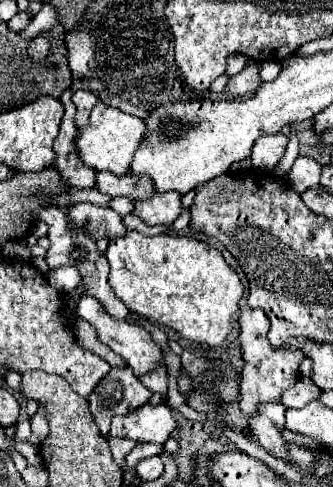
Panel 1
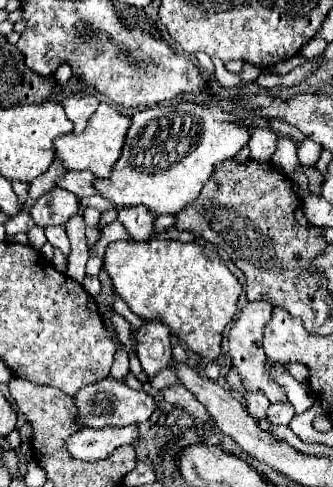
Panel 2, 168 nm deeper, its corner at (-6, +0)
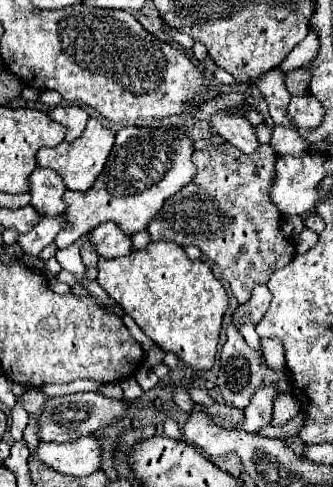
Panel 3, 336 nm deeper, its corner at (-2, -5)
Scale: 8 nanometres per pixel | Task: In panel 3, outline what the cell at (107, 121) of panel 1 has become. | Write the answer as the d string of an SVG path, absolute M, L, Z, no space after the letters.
M91 117L87 121L87 127L85 127L83 135L79 139L75 139L75 143L63 141L53 149L41 149L37 153L37 163L39 163L39 167L55 169L63 177L67 189L85 191L85 189L91 189L91 185L95 183L95 179L103 171L113 143L115 143L115 131L105 127L105 125L101 125L95 117Z

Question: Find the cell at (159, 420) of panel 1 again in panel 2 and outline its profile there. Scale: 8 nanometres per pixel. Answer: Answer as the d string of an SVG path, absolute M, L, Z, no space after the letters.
M115 426L115 428L81 428L73 432L67 440L67 450L71 456L83 462L95 462L111 456L111 452L123 444L133 444L139 440L137 426Z

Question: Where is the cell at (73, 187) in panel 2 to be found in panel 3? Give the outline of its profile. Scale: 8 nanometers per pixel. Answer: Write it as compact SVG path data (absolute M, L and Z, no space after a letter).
M37 167L31 173L29 183L31 183L31 205L35 205L35 209L43 209L47 217L59 215L67 209L67 203L63 201L63 193L67 191L67 187L59 173Z

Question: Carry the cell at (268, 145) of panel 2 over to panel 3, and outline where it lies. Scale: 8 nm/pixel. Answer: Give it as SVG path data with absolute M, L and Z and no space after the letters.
M213 115L211 117L211 129L213 133L225 137L229 143L233 143L243 153L255 153L259 147L259 139L255 133L255 127L239 115Z

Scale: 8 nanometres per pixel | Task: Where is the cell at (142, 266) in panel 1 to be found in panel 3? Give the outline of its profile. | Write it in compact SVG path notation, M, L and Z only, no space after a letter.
M167 241L149 243L145 251L135 251L125 257L115 259L103 259L99 257L99 277L97 283L107 291L109 297L113 297L127 315L133 317L133 321L143 329L147 337L151 337L157 345L163 345L165 351L173 351L179 355L189 367L193 369L211 369L215 363L219 333L223 315L229 307L229 295L225 287L219 283L219 279L213 275L211 265L205 261L191 261L183 247Z

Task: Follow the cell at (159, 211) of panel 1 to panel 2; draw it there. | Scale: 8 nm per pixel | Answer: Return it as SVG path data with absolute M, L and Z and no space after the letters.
M143 206L123 208L117 212L117 220L125 226L125 230L129 232L129 236L135 242L145 242L151 238L155 216L151 216L147 208L143 208Z

